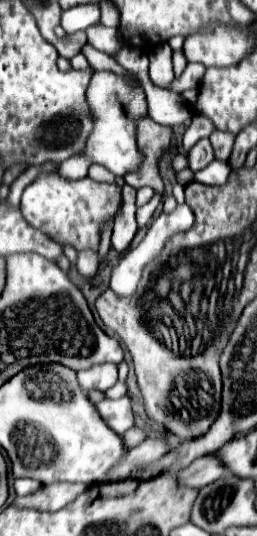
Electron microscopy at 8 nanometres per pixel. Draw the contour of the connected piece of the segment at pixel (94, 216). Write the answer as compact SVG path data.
M40 172L36 180L26 186L20 212L30 226L40 228L40 232L48 234L58 244L68 244L76 250L98 250L100 230L108 220L114 220L120 206L122 190L116 184L96 182L88 176L80 180L66 180L64 176L58 176L58 172Z

